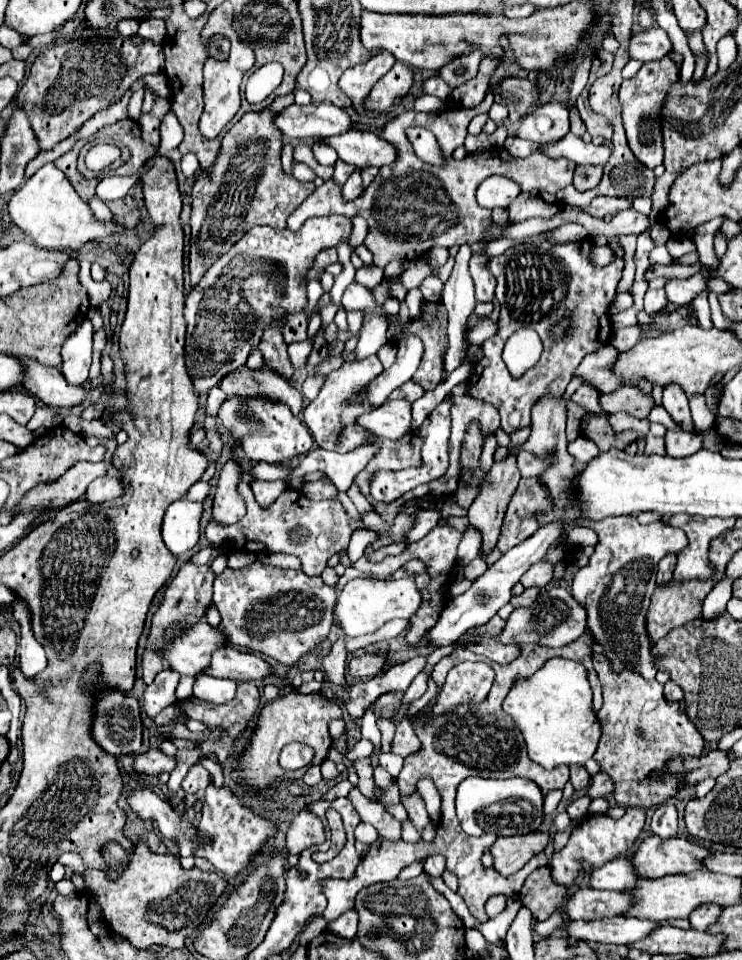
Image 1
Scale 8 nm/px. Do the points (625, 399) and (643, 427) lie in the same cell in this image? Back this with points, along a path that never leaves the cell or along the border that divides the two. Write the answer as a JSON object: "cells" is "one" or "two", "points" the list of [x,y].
{"cells":"two","points":[[608,416],[614,415],[619,412],[625,412],[629,413],[629,415],[632,415],[633,417],[636,417],[637,419],[648,419]]}

